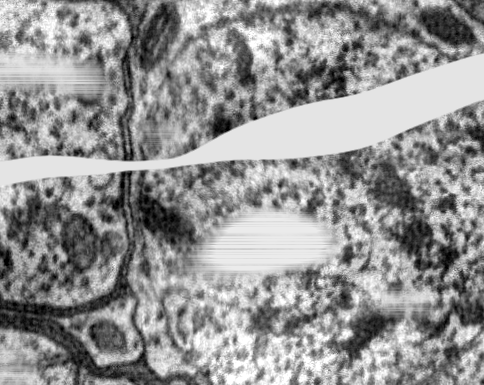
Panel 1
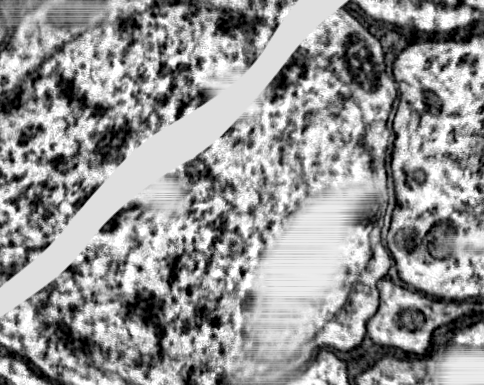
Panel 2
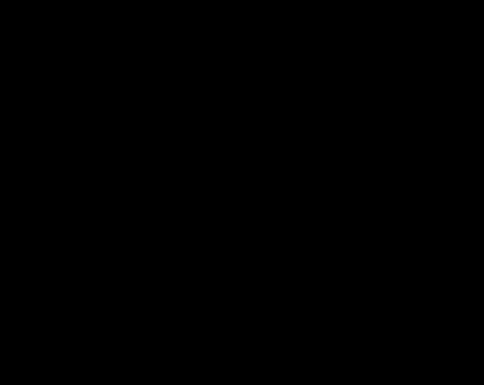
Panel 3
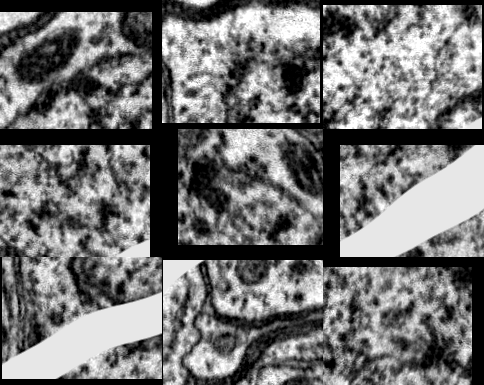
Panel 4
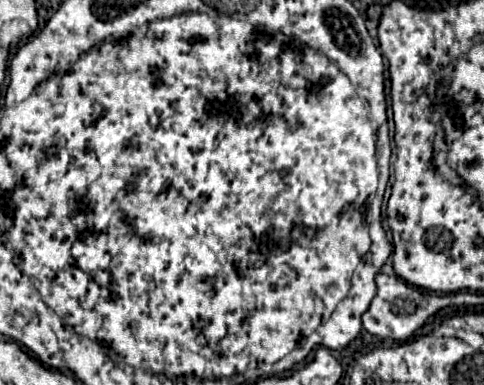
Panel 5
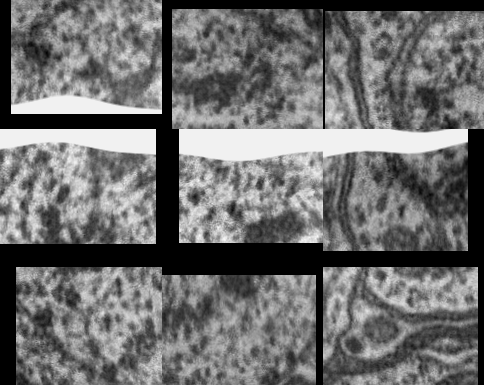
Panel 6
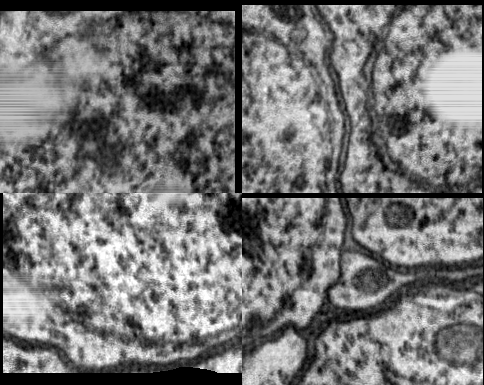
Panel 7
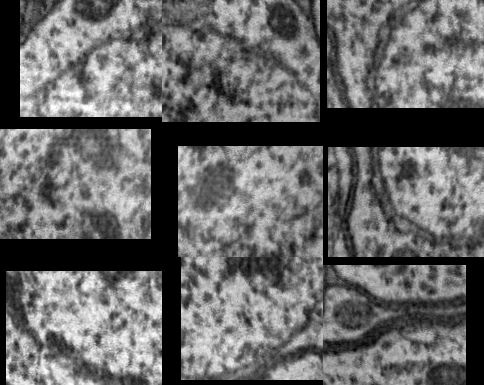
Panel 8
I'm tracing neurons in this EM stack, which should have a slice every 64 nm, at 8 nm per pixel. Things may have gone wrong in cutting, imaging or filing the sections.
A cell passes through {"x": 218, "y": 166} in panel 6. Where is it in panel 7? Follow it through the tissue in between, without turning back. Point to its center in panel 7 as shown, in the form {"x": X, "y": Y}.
{"x": 140, "y": 168}

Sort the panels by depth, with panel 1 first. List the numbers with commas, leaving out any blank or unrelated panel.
1, 2, 4, 5, 6, 7, 8

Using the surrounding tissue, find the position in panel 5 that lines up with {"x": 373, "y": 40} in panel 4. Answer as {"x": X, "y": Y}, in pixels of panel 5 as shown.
{"x": 259, "y": 130}

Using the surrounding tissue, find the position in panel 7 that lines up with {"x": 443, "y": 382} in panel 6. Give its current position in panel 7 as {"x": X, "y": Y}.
{"x": 435, "y": 331}

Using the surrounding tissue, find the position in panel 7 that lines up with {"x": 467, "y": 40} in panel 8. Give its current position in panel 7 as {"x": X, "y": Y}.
{"x": 457, "y": 33}

